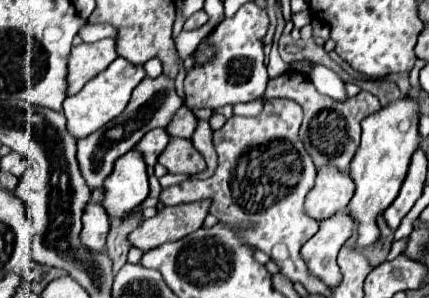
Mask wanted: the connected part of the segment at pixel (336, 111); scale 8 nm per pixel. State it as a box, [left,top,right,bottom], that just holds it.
[234,71,382,171]

